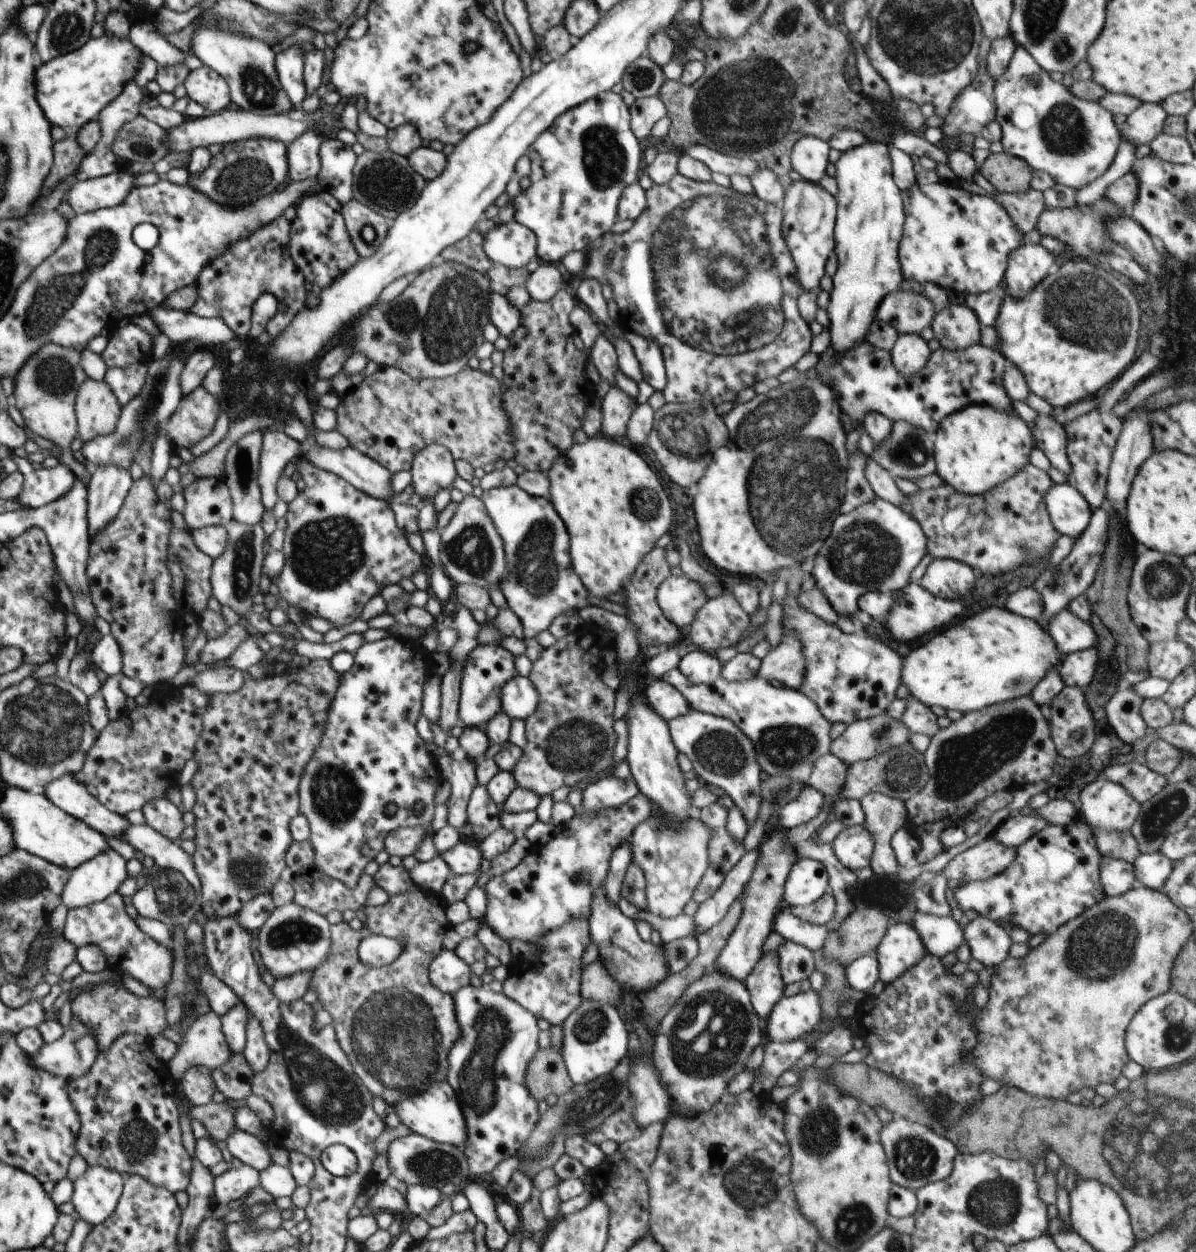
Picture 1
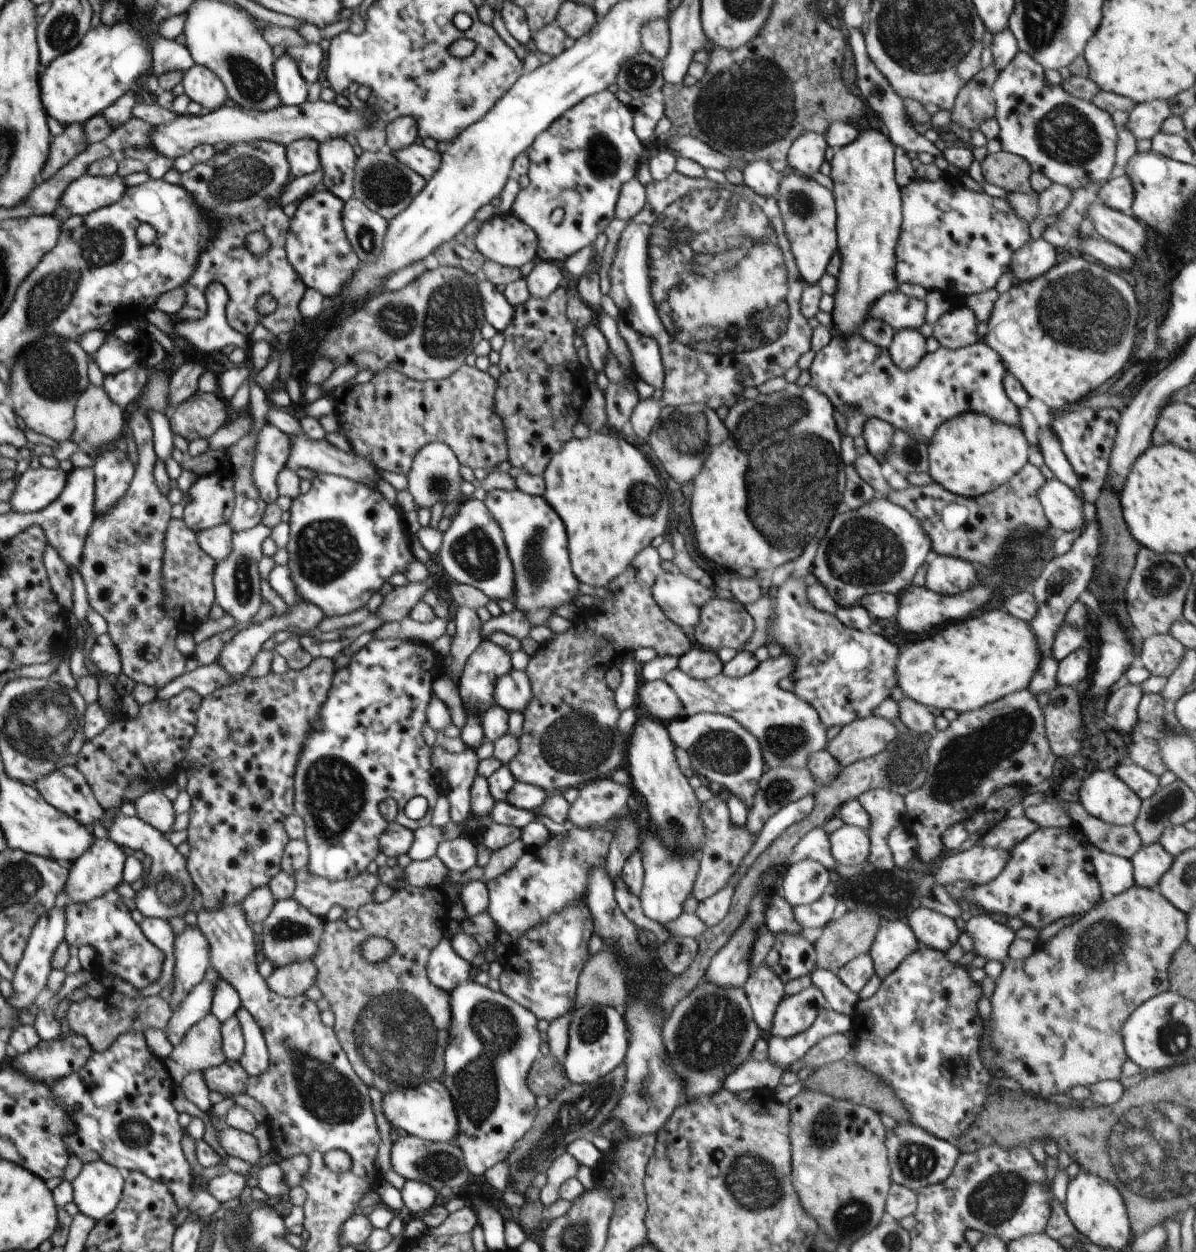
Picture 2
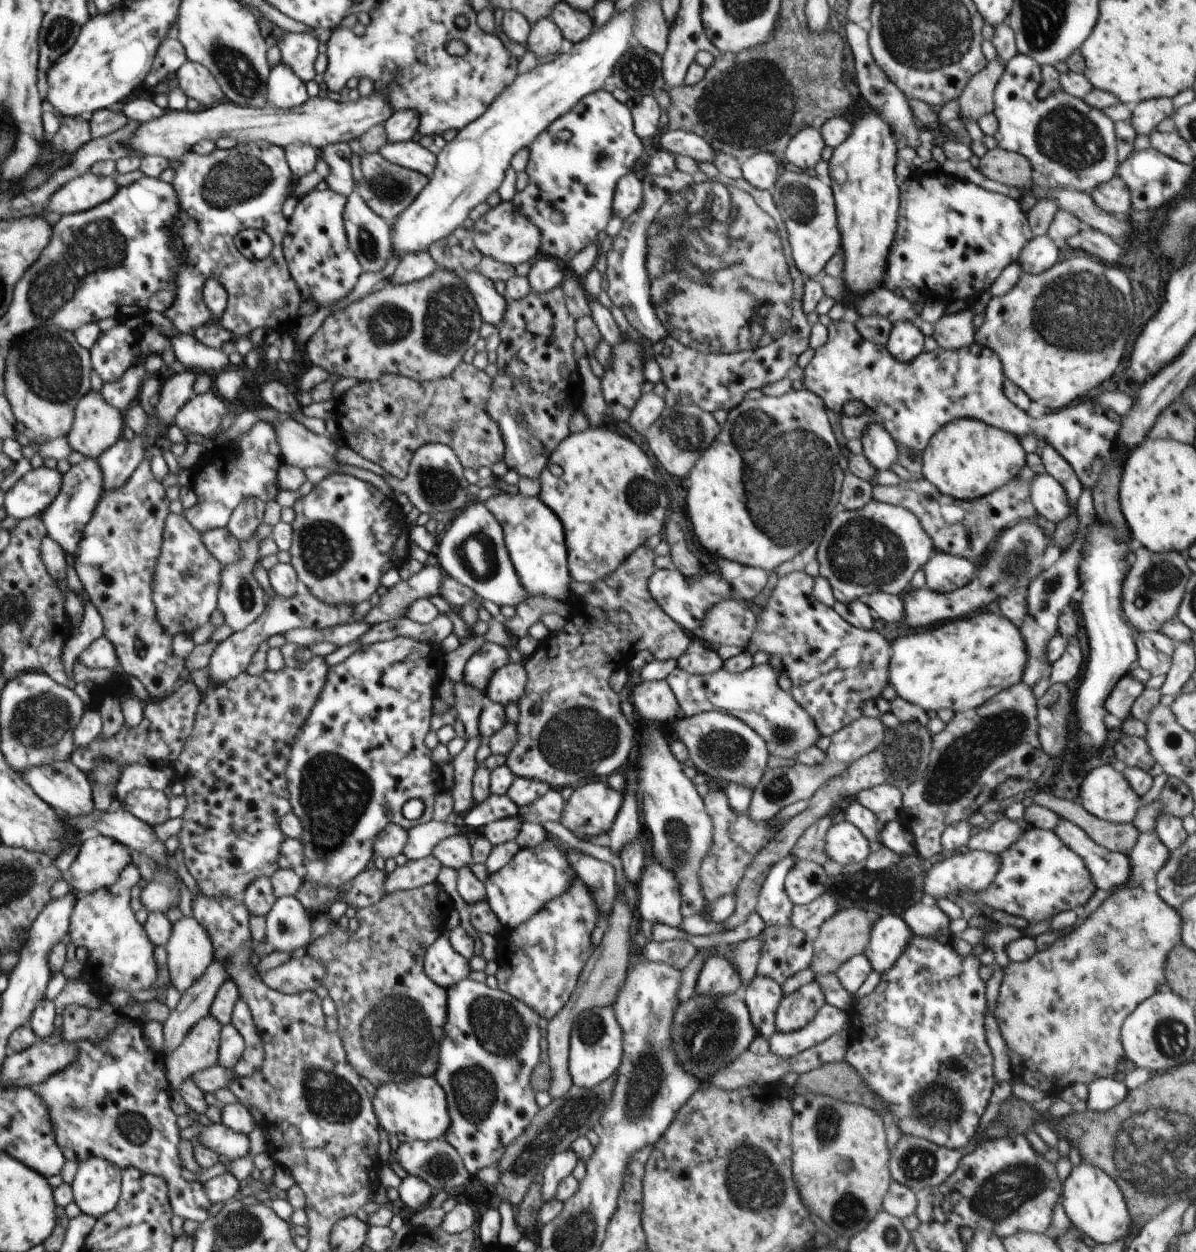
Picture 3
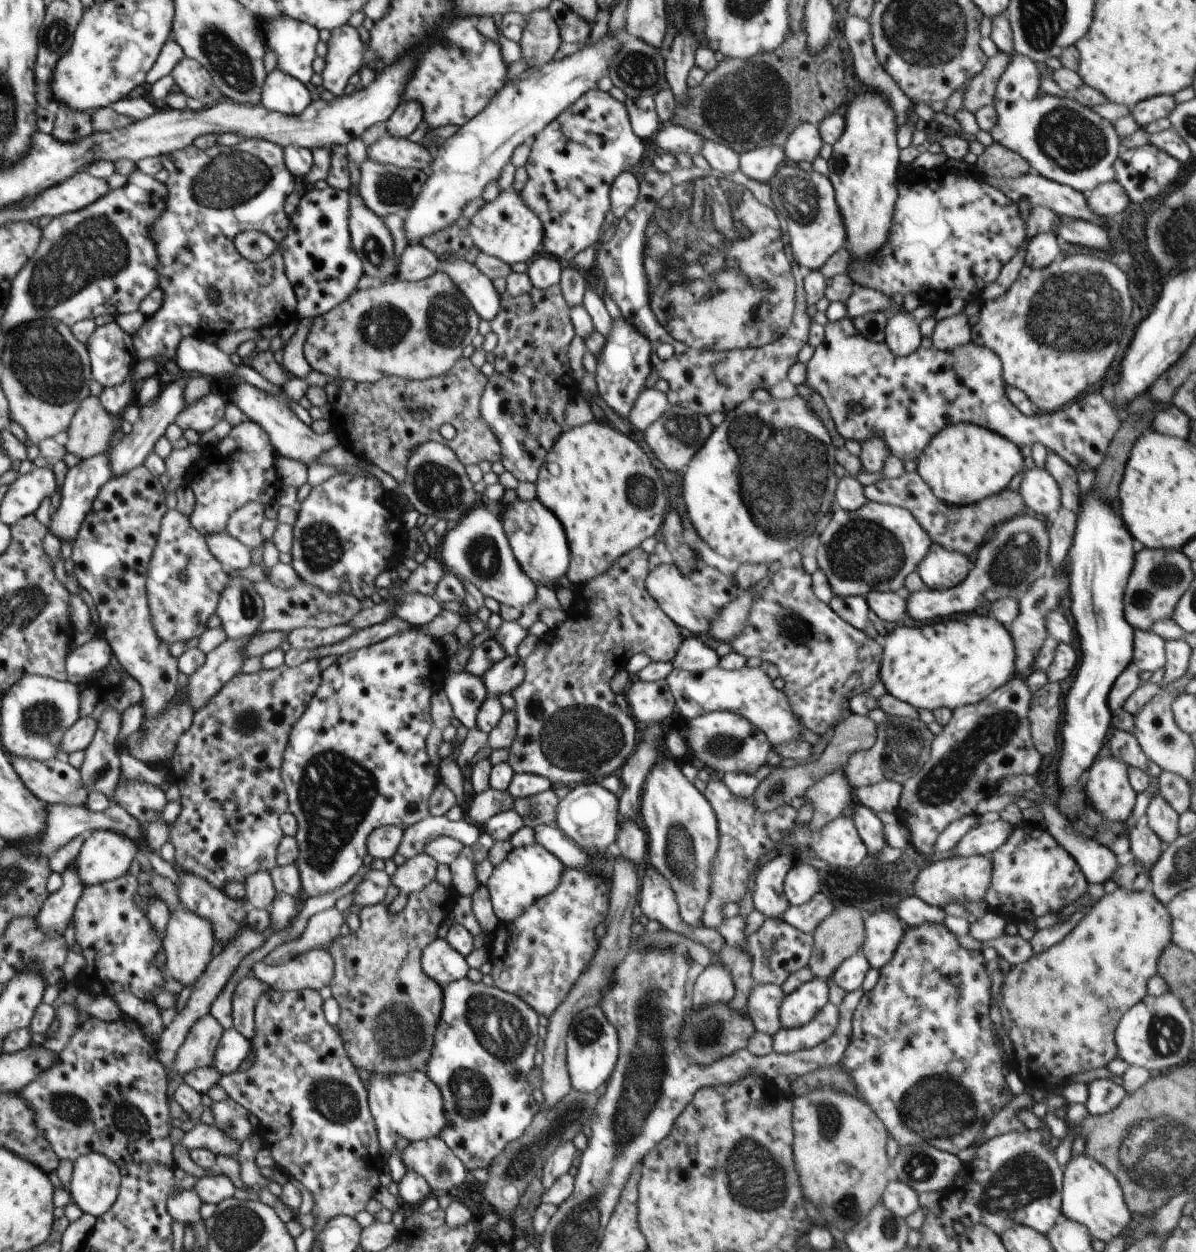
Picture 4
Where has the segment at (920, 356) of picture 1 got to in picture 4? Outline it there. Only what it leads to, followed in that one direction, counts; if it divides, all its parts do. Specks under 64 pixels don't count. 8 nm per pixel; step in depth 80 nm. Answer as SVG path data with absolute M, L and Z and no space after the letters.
M896 312L888 316L885 343L897 357L907 357L921 347L919 322L910 313Z

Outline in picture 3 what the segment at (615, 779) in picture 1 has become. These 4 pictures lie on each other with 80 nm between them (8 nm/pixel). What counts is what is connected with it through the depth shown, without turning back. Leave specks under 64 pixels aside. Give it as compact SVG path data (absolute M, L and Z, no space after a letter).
M600 779L579 784L574 787L574 793L565 802L562 813L562 824L571 830L577 837L589 840L592 836L598 836L609 832L618 811L624 800L622 788L612 788L608 781Z

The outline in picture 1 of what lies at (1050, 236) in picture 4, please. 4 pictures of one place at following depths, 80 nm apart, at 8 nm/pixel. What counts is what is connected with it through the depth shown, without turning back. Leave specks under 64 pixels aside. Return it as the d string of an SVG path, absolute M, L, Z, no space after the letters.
M1040 243L1036 244L1022 244L1016 247L1008 255L1006 272L1004 273L1003 280L1006 281L1006 289L1002 292L1003 297L1010 296L1015 299L1021 299L1030 294L1039 285L1044 278L1055 268L1054 255L1048 252Z

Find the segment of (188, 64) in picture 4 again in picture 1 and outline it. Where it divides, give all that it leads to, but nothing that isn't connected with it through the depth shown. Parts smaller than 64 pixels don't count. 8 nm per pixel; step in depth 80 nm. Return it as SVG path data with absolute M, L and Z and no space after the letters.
M210 67L189 71L183 82L187 96L203 106L206 114L216 114L233 107L226 79Z

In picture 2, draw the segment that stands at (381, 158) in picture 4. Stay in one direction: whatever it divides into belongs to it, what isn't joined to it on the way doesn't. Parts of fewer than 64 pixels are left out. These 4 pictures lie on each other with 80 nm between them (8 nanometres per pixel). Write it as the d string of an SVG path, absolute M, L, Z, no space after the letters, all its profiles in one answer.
M410 145L399 151L390 151L403 165L417 172L427 181L439 169L442 157L438 151L428 149L424 145Z

